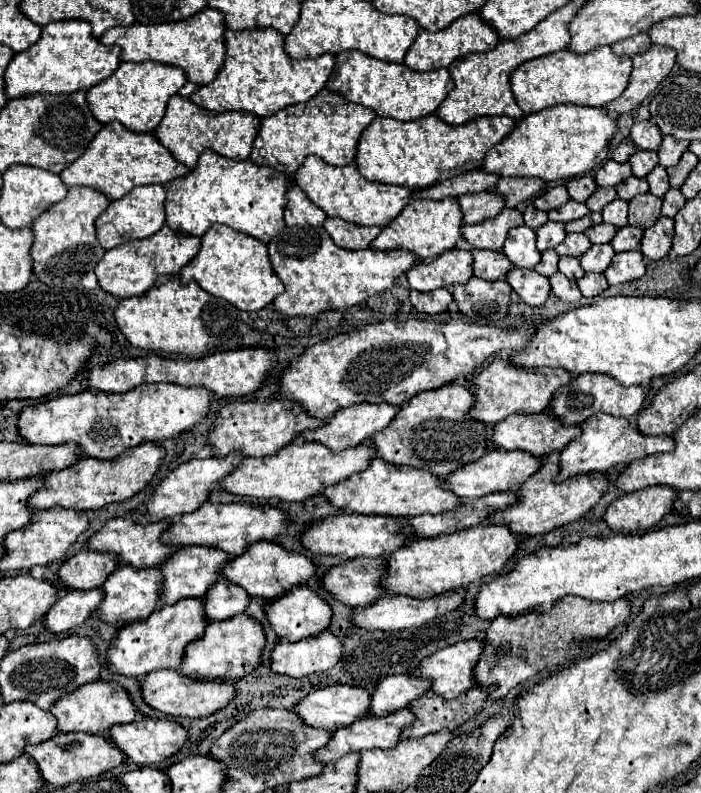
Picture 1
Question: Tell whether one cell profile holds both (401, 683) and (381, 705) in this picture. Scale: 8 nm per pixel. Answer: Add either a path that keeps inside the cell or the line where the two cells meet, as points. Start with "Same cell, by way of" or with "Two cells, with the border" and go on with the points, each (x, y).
Same cell, by way of (390, 693)

